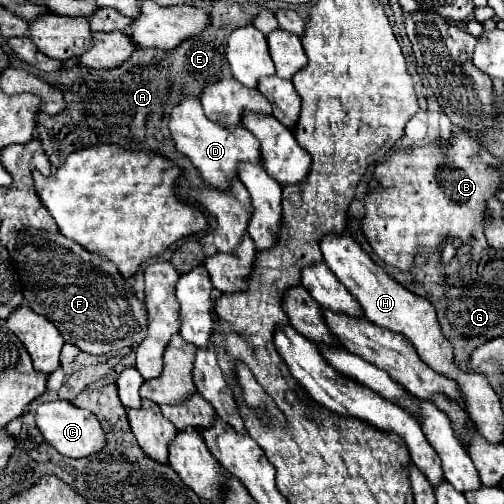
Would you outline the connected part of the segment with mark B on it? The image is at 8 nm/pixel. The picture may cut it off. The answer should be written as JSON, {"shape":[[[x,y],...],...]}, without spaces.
{"shape":[[[459,131],[459,135],[453,141],[449,141],[449,145],[445,145],[445,149],[439,143],[435,143],[427,147],[415,147],[413,151],[397,151],[389,157],[389,165],[383,163],[375,167],[375,179],[379,185],[371,189],[365,199],[363,233],[369,239],[369,245],[387,265],[407,271],[413,267],[417,249],[441,247],[443,239],[447,237],[461,239],[461,251],[471,251],[469,243],[473,237],[473,227],[485,223],[485,203],[503,185],[503,173],[489,169],[489,165],[481,161],[479,149],[479,139],[471,137],[467,131]]]}

